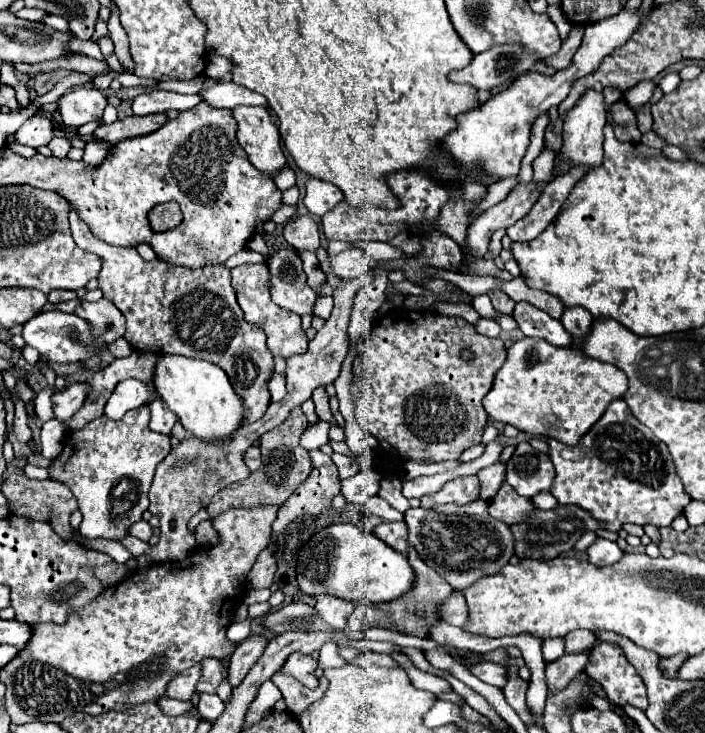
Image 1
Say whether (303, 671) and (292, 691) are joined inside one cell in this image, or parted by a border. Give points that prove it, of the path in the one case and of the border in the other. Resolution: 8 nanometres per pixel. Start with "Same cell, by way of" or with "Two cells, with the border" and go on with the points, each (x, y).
Two cells, with the border (279, 671), (281, 674), (295, 678), (295, 680), (298, 680), (302, 685), (310, 689), (317, 688), (320, 680)

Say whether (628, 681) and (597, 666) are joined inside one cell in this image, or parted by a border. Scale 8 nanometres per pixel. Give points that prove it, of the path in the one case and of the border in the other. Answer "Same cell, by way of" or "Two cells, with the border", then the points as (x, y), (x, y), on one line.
Same cell, by way of (612, 675)

